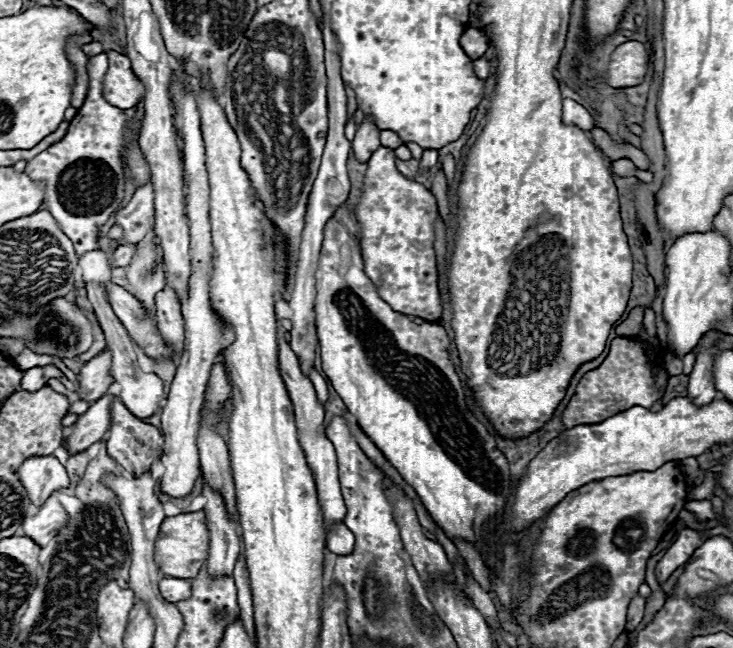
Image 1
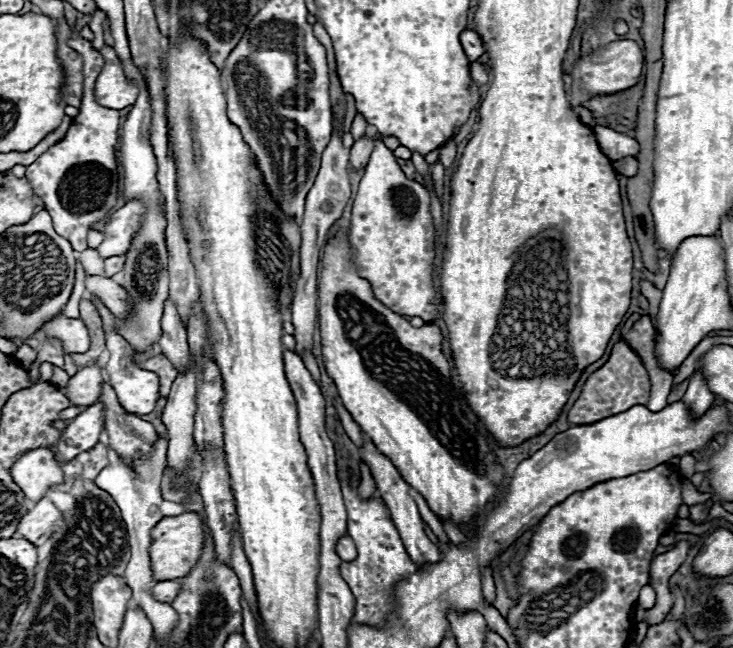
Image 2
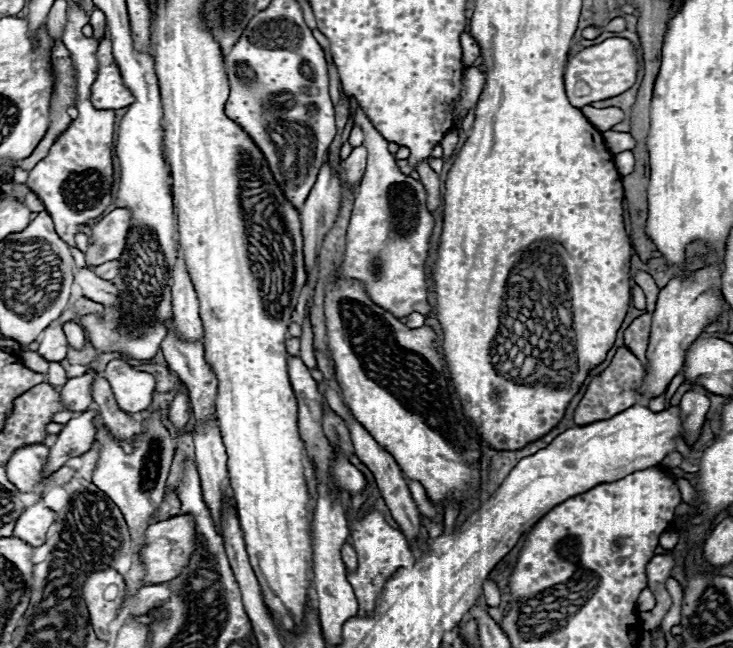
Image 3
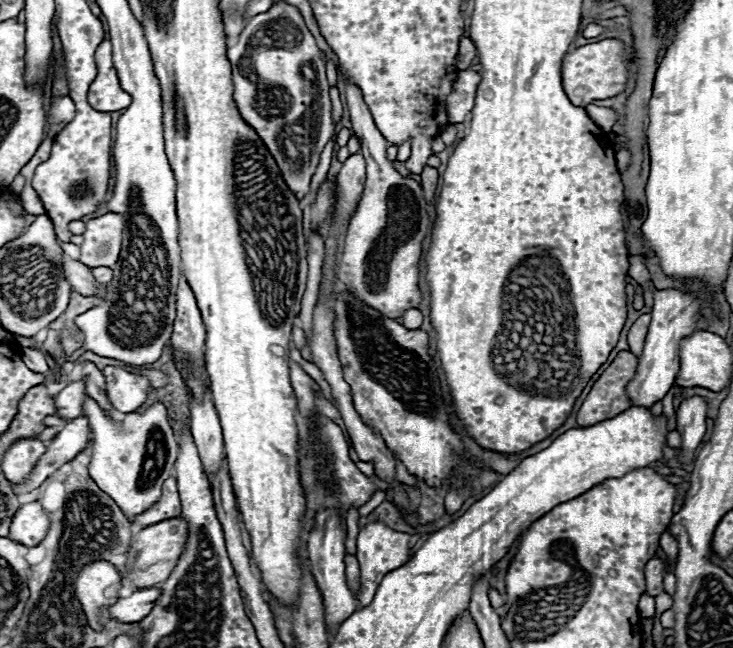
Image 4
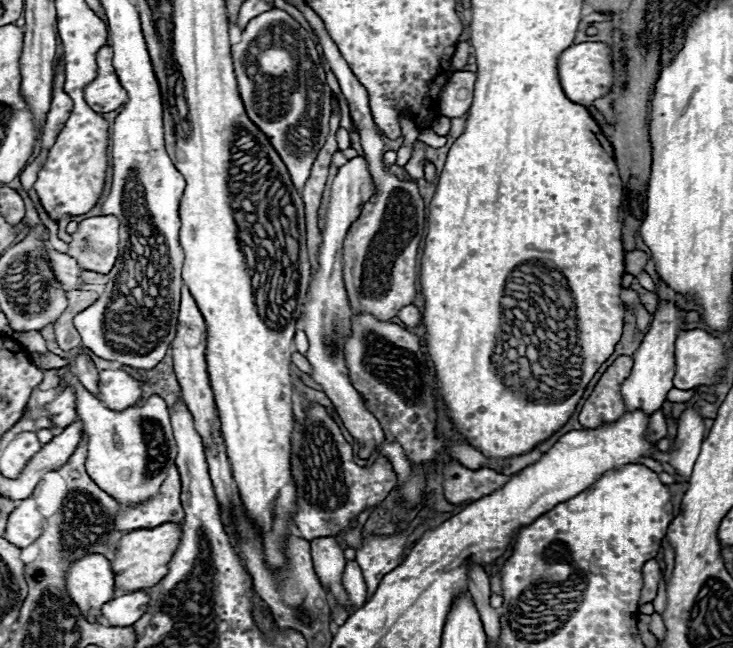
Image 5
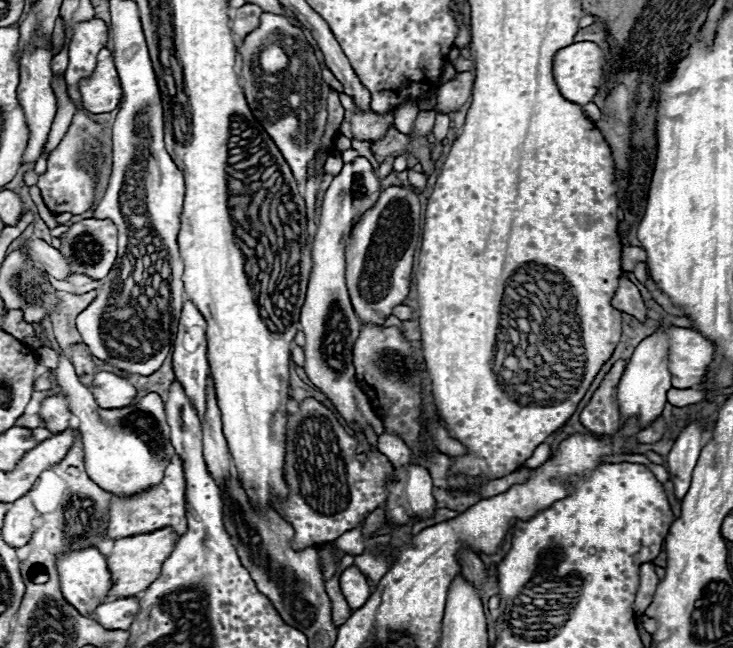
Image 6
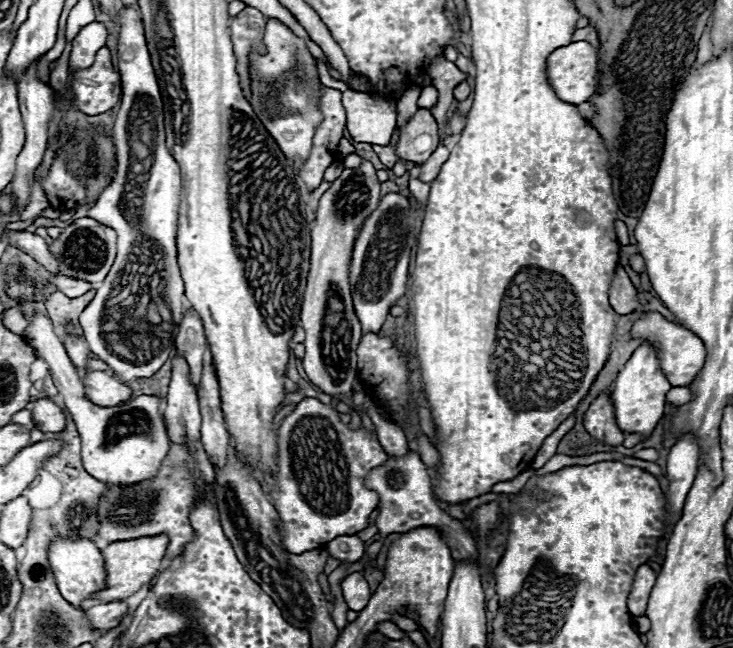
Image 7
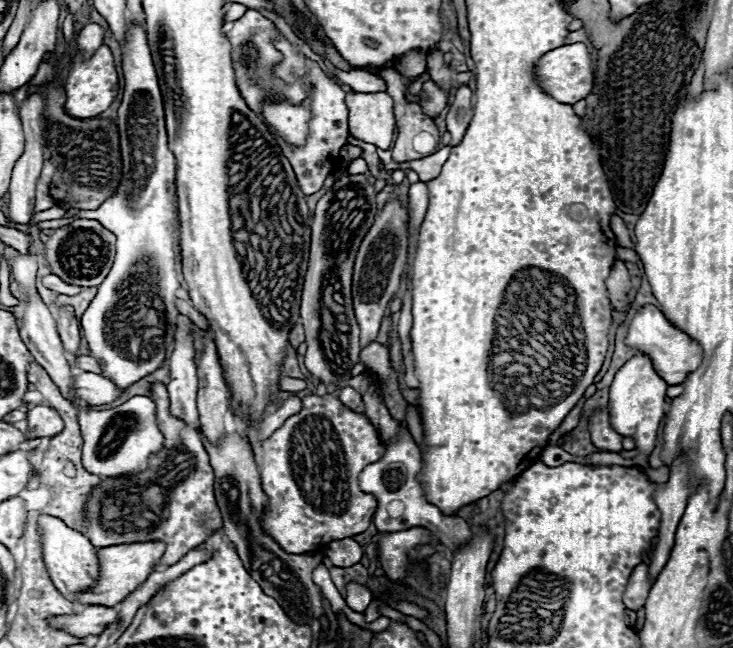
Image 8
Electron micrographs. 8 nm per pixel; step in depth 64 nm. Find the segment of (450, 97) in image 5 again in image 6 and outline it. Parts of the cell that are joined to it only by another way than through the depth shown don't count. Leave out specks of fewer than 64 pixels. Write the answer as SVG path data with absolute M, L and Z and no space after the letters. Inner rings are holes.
M460 72L452 82L438 88L438 110L442 112L454 112L458 110L472 94L474 74Z

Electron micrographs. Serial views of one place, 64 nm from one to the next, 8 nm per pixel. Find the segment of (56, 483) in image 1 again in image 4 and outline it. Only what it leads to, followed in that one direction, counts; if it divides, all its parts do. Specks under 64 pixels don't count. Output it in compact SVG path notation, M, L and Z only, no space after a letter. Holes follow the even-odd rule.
M20 438L16 440L4 454L2 458L2 472L4 476L14 482L20 484L28 472L32 472L36 460L44 454L44 442L40 442L38 438Z

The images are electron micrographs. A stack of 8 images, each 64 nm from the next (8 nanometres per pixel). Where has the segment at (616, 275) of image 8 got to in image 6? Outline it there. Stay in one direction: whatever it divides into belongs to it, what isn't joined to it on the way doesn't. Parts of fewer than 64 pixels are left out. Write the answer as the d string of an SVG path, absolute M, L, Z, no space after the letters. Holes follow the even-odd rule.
M624 272L620 276L620 284L618 284L616 294L612 298L612 306L618 308L620 312L626 312L626 314L636 316L640 322L646 322L646 306L644 306L644 300L642 300L638 288L626 278Z

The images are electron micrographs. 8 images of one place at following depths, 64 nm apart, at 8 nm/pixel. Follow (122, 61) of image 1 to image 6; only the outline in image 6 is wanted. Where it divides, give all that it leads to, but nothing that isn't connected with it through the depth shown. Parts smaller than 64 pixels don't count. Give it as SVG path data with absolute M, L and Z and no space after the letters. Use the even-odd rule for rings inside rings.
M102 48L98 54L98 64L90 78L82 78L78 82L78 90L82 96L82 106L90 114L102 114L114 110L122 100L120 80L112 62L112 54L108 48Z

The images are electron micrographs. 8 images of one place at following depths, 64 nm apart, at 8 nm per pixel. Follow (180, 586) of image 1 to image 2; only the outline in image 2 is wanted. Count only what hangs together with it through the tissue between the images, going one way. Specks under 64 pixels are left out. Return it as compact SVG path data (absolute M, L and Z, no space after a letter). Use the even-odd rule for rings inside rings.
M166 580L166 582L156 582L156 586L150 590L150 594L158 600L158 602L166 602L170 604L180 592L180 586L174 580Z

